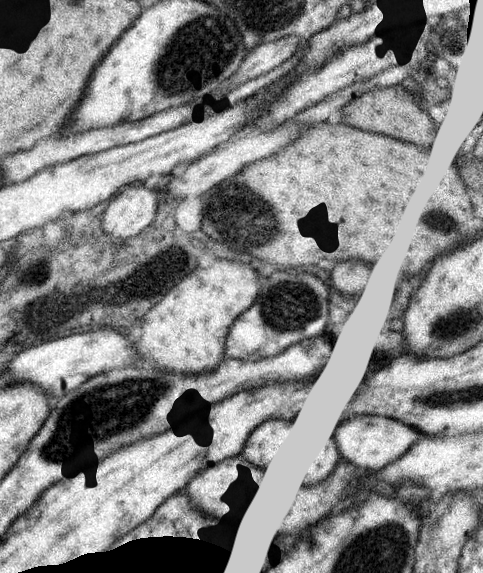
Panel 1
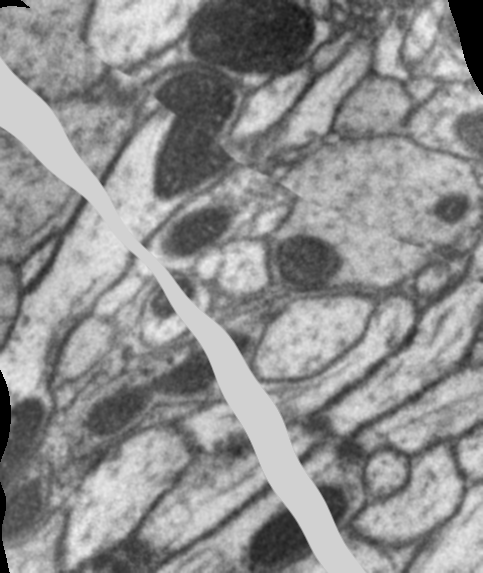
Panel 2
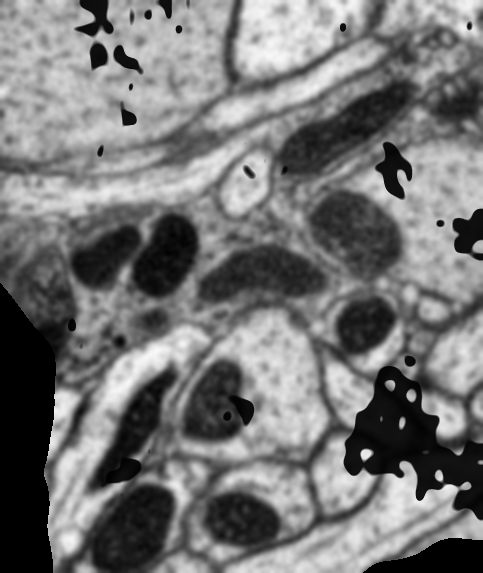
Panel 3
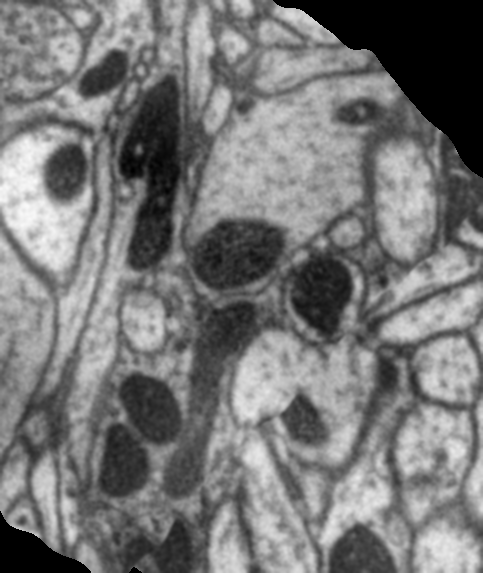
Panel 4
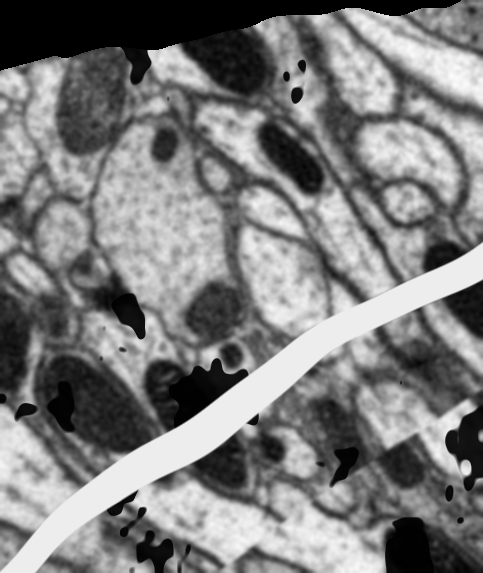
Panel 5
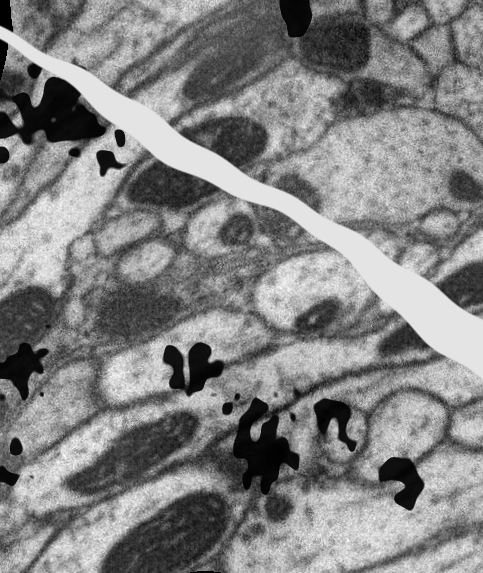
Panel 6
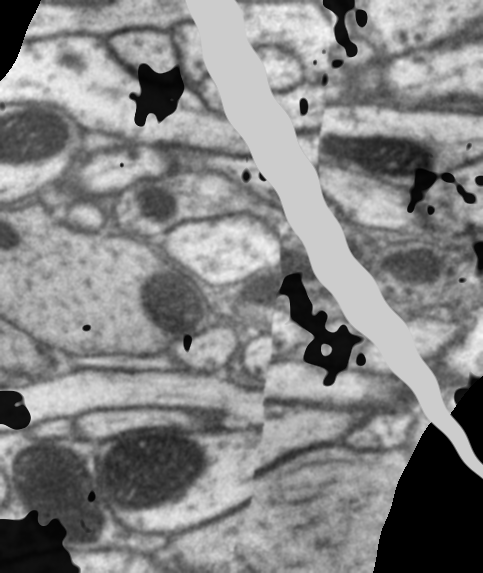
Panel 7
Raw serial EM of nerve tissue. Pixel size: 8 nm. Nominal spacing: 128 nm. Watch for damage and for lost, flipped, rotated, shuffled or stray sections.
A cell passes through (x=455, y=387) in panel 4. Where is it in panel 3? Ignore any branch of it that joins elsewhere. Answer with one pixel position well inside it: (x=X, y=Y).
(x=342, y=474)

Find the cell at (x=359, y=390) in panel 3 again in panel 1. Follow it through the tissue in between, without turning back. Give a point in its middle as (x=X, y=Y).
(x=371, y=443)

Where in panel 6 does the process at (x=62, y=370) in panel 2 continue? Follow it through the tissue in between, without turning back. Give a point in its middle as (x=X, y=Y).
(x=126, y=230)

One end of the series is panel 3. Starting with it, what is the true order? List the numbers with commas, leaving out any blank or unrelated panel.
3, 4, 1, 7, 2, 5, 6

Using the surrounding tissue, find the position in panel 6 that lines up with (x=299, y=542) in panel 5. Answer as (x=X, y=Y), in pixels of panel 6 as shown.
(x=62, y=202)

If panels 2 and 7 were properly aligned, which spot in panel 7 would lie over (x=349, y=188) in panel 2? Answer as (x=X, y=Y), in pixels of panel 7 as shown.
(x=84, y=314)

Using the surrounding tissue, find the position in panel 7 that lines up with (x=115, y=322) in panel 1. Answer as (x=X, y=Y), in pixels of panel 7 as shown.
(x=360, y=228)

